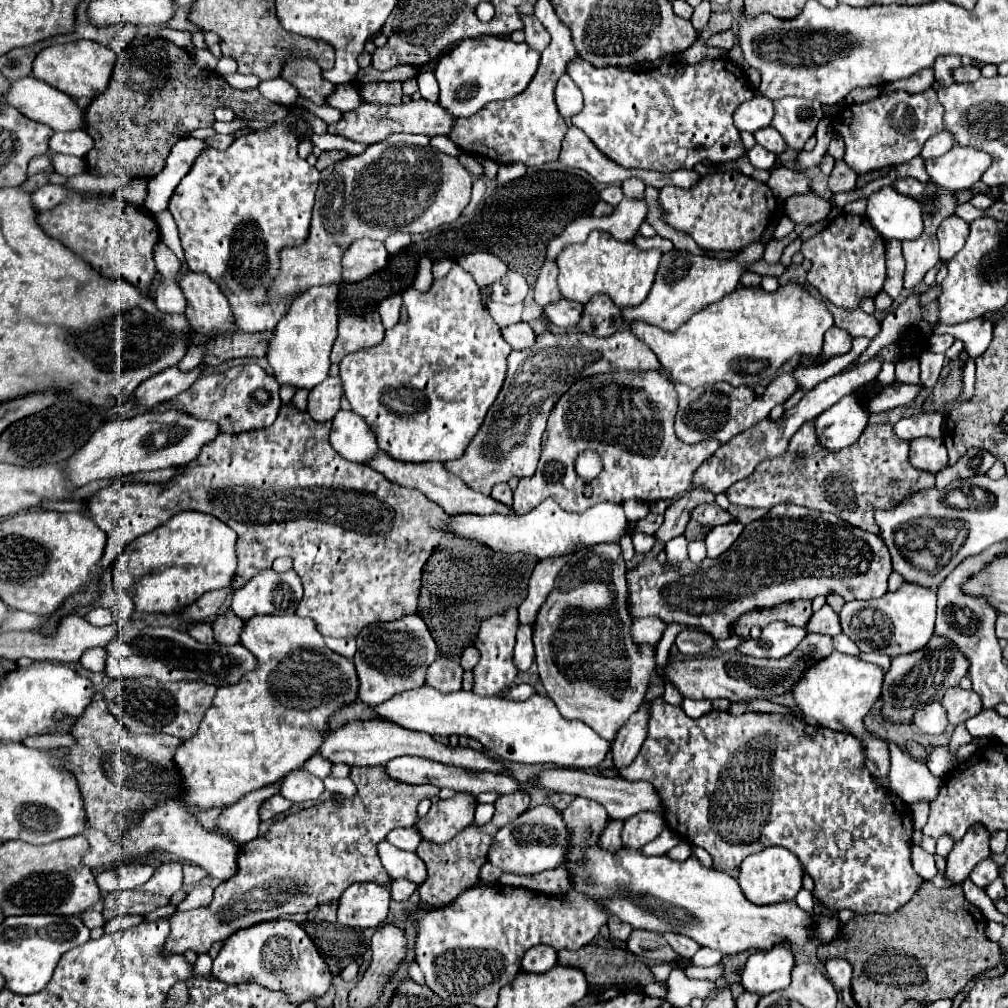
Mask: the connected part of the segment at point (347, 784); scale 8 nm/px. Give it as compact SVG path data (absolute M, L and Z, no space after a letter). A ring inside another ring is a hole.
M327 776L324 779L325 789L331 792L340 792L344 797L351 799L355 796L356 787L350 778L337 779Z

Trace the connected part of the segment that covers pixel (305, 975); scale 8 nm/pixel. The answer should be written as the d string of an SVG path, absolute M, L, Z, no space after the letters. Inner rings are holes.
M285 918L255 924L225 940L219 956L213 960L213 976L225 984L251 982L275 992L285 992L293 1004L321 998L329 990L333 978L307 932Z

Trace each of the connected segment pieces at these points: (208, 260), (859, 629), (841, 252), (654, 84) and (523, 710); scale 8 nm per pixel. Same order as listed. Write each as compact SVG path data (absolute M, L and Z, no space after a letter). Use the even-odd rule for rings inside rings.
M287 116L287 120L273 128L249 132L237 138L225 152L209 148L197 158L197 164L179 182L169 200L169 212L177 224L187 266L193 272L209 274L219 284L229 300L233 322L243 332L273 330L289 310L293 298L299 296L295 292L293 296L279 296L279 300L269 298L269 286L279 274L279 252L285 246L305 244L309 238L311 210L319 184L319 170L297 156L299 140L291 134L293 122L295 118Z
M907 582L897 592L887 592L881 598L847 602L841 610L843 634L849 636L861 648L861 652L881 652L891 658L915 652L933 636L935 602L935 590Z
M837 216L823 232L803 242L801 252L813 262L807 282L831 304L845 310L857 310L863 298L875 298L887 278L885 238L873 230L867 216Z
M577 58L569 64L567 74L585 98L583 110L571 118L573 126L581 128L607 158L623 168L647 168L657 172L693 170L695 164L707 158L711 164L723 164L735 162L747 152L739 130L733 124L733 112L739 104L751 100L755 90L747 86L743 72L729 58L703 60L699 64L663 64L649 72L621 70L617 66L595 68L593 64Z
M421 686L417 690L401 692L401 696L393 696L393 700L387 700L381 706L377 706L375 712L381 718L391 720L403 728L427 732L431 736L457 734L457 736L475 738L487 750L495 752L501 760L509 760L509 762L557 764L557 766L569 766L569 768L593 768L593 766L599 766L611 750L611 744L605 738L601 738L593 728L589 728L585 722L563 718L561 712L557 710L555 702L545 694L533 694L531 698L527 698L523 702L511 702L511 700L501 698L501 696L477 696L475 692L465 692L465 690L443 694L443 692L437 692L435 688Z

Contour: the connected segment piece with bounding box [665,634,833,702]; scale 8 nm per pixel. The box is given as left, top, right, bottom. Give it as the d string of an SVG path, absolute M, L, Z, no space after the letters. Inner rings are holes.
M807 634L799 646L779 658L749 658L739 652L723 652L721 656L701 656L689 660L669 660L665 666L667 678L679 688L679 692L693 700L717 700L725 698L729 702L751 702L751 700L771 700L783 694L791 694L795 684L801 680L803 672L829 656L833 652L833 638L821 634Z

